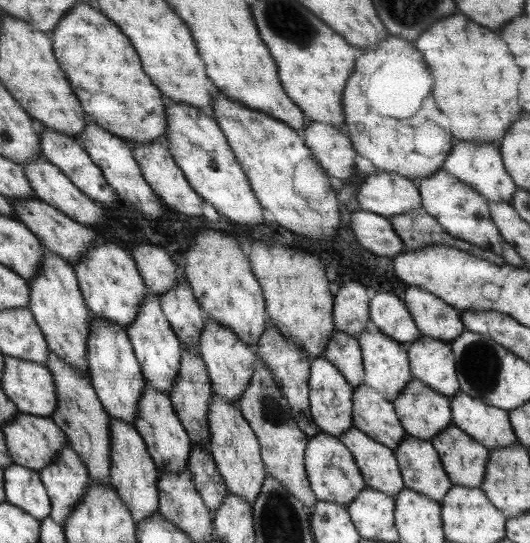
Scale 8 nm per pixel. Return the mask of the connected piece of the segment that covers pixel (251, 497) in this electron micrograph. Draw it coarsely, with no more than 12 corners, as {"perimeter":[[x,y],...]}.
{"perimeter":[[211,396],[207,449],[252,507],[267,475],[236,404]]}

